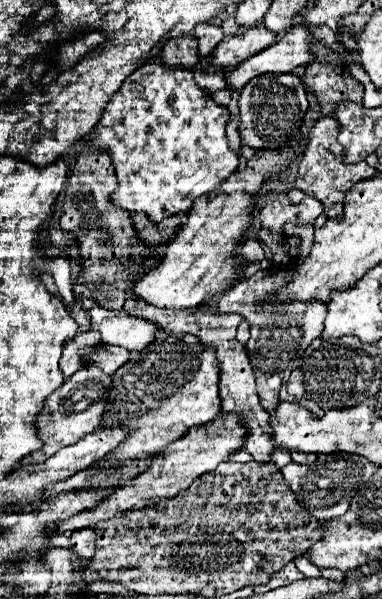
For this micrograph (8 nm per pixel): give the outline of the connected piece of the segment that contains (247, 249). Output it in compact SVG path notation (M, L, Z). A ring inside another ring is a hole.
M246 240L246 242L242 244L242 256L244 256L246 260L250 260L250 262L254 262L254 260L264 260L265 258L264 251L258 240Z

